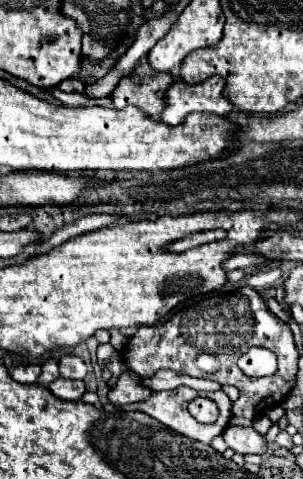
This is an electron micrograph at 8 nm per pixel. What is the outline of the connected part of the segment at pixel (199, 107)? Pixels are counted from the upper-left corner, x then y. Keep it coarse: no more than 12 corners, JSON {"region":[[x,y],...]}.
{"region":[[181,79],[169,89],[161,121],[181,125],[193,111],[227,115],[231,101],[205,95],[205,85],[185,85]]}

